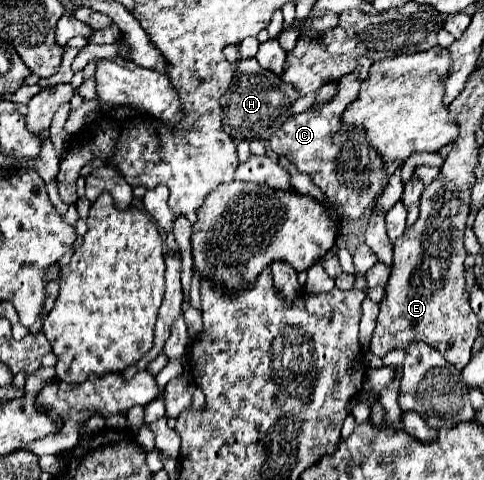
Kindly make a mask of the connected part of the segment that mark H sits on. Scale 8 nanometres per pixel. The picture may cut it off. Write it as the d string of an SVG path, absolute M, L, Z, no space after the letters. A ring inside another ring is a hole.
M254 57L240 59L236 65L236 73L226 97L220 99L222 109L222 127L234 141L242 139L262 139L268 141L274 131L288 119L292 103L298 99L296 91L290 85L284 85L280 77L264 71Z

